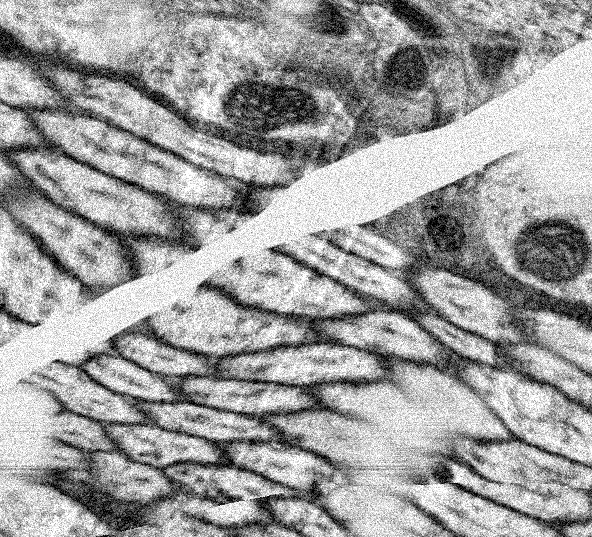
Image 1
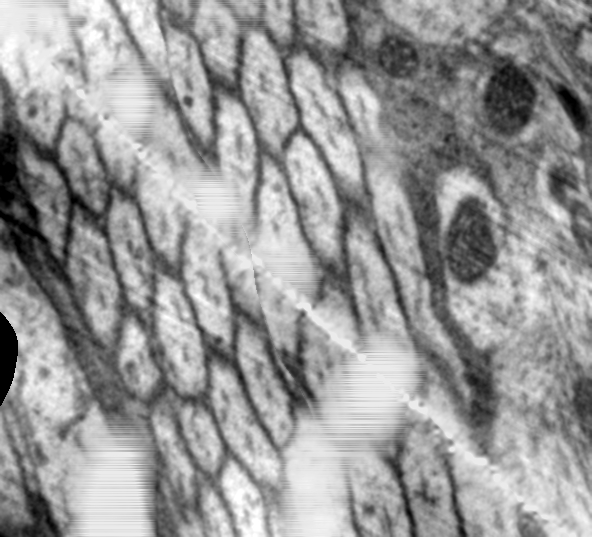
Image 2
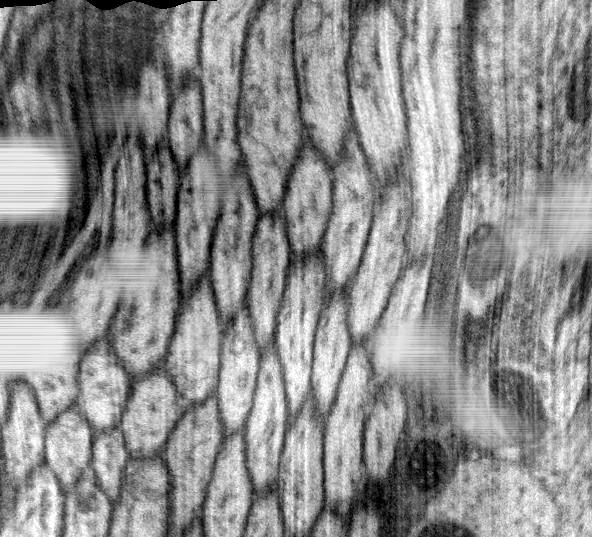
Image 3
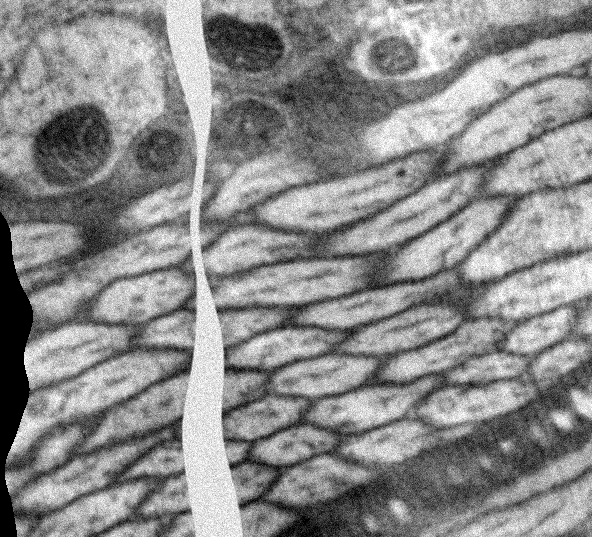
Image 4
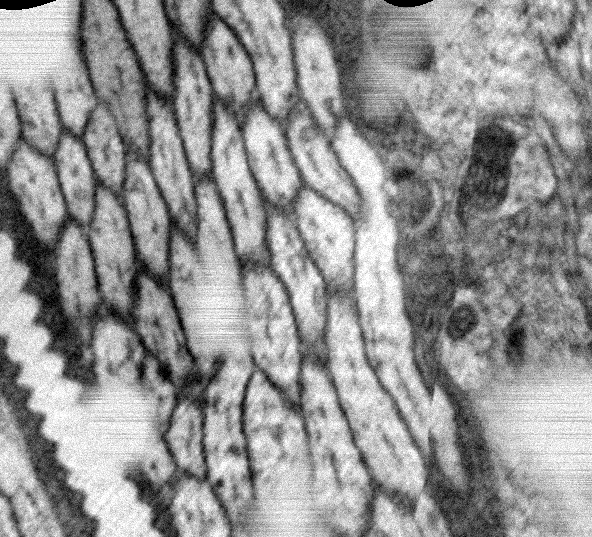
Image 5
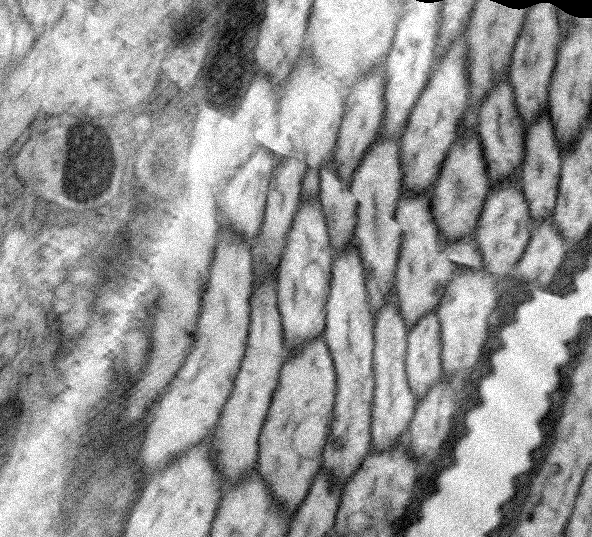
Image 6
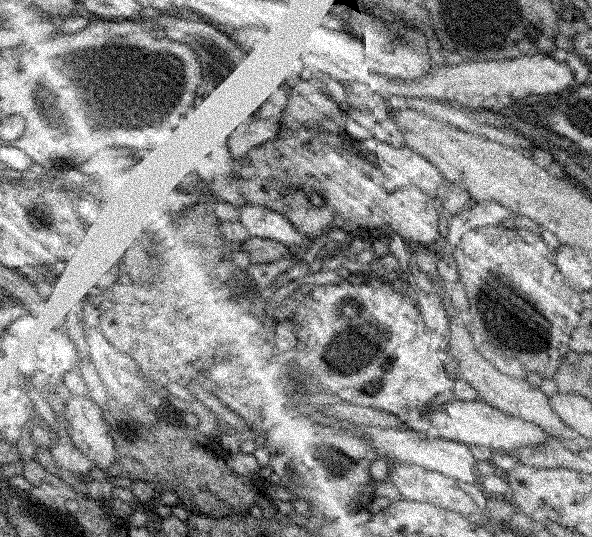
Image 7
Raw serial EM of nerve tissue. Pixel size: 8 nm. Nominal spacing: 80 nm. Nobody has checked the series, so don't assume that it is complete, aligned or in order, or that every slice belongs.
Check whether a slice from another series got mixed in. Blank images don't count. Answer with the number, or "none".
7

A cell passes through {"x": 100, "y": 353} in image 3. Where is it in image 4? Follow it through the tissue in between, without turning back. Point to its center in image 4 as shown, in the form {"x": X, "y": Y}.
{"x": 289, "y": 446}

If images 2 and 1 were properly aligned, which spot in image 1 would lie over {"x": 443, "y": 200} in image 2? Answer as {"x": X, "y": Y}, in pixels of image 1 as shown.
{"x": 300, "y": 128}

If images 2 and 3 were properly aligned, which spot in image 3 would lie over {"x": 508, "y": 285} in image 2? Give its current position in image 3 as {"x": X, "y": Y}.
{"x": 515, "y": 221}

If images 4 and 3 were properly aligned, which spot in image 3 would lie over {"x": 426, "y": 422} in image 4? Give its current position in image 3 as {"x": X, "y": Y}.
{"x": 109, "y": 293}

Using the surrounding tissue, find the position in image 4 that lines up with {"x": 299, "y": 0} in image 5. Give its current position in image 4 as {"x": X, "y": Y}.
{"x": 50, "y": 243}

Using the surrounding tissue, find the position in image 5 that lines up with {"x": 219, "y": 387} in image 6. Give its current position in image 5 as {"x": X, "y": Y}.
{"x": 353, "y": 398}

